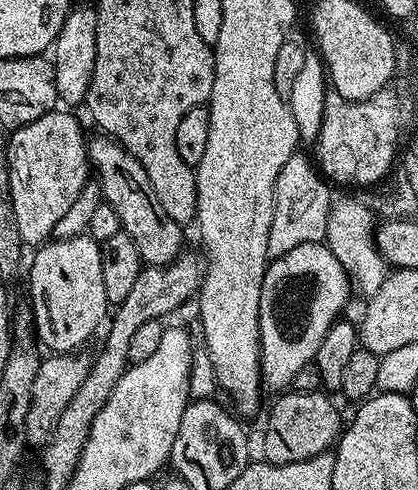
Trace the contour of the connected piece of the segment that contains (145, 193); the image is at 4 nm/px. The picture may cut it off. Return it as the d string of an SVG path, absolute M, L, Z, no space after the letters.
M109 135L98 136L102 137L89 138L88 152L91 166L96 170L97 183L102 189L103 202L120 215L122 232L136 243L136 251L140 251L147 266L170 265L183 252L183 226L170 218L168 211L164 211L160 199L156 199L156 191L152 191L152 182L136 158L117 139Z

